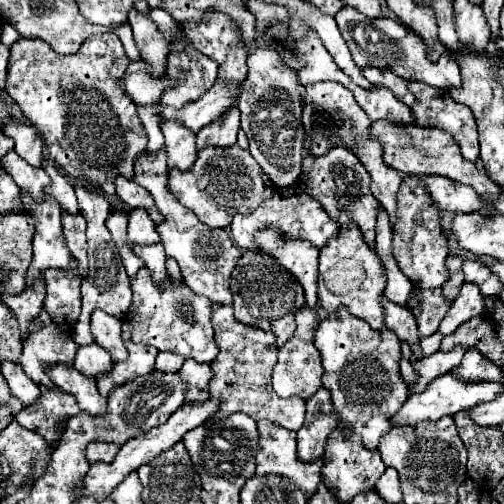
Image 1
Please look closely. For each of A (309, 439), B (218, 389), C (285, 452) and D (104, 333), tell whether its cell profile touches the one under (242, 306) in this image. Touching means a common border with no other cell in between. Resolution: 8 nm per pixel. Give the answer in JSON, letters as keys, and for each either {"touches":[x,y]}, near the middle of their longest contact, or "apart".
{"A":"apart","B":{"touches":[254,326]},"C":"apart","D":"apart"}

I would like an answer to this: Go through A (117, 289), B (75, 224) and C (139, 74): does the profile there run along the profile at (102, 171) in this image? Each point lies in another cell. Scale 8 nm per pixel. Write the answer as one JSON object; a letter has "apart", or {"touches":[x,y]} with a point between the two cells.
{"A":{"touches":[100,192]},"B":"apart","C":{"touches":[125,86]}}

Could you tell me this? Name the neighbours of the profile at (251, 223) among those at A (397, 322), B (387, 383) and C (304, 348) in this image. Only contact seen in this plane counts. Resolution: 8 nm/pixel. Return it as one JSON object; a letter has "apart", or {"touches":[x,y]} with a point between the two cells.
{"A":"apart","B":"apart","C":"apart"}

